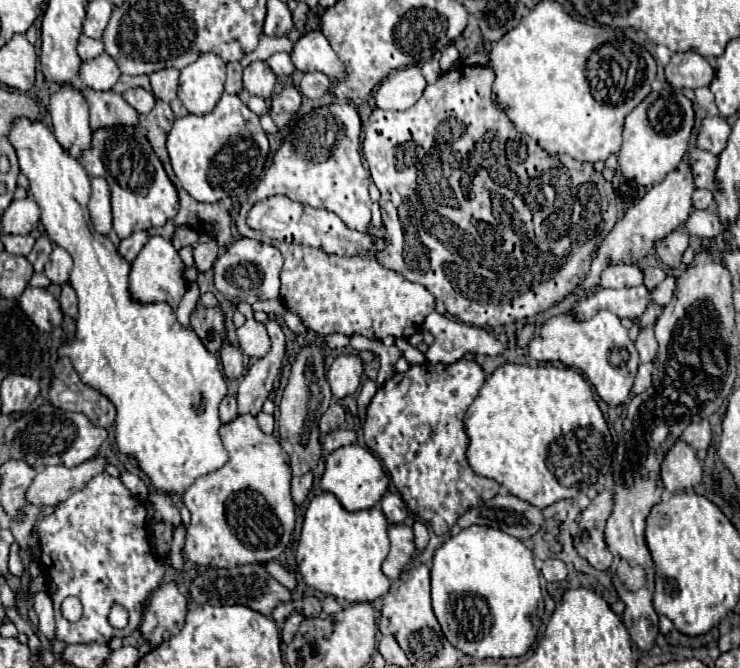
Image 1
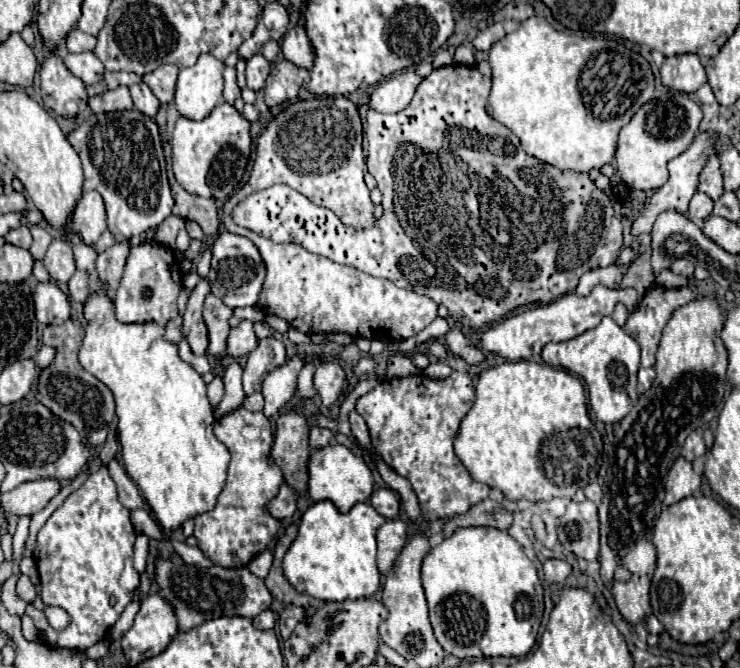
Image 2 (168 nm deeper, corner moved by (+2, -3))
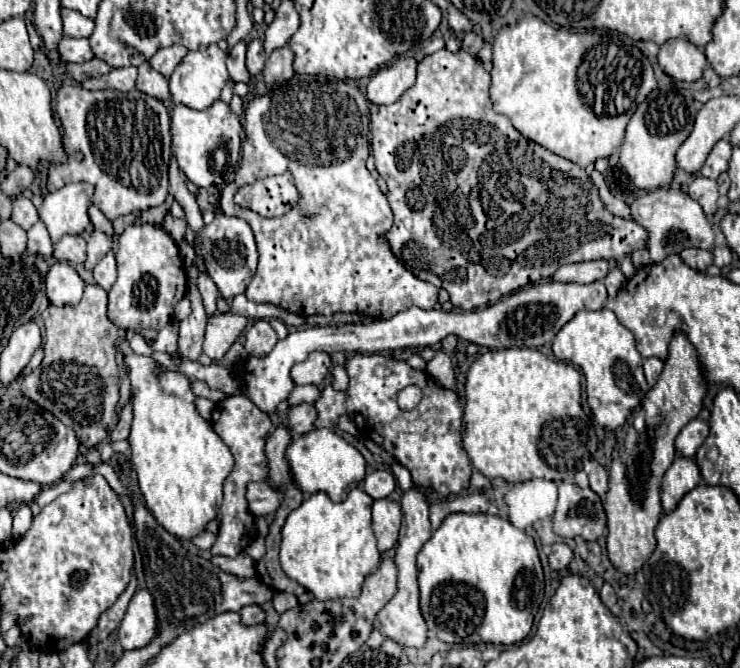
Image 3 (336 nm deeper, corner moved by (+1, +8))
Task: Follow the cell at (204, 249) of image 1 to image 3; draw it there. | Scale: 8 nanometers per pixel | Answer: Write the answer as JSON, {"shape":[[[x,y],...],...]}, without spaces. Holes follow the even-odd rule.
{"shape":[[[167,213],[165,217],[163,217],[163,229],[165,231],[169,231],[169,235],[177,241],[177,243],[181,243],[183,241],[183,235],[185,235],[185,229],[187,229],[187,221],[185,219],[177,219],[177,217],[173,217],[171,213]]]}

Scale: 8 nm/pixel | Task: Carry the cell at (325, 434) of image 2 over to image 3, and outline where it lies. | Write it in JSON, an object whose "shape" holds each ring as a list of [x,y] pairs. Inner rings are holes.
{"shape":[[[299,403],[289,409],[289,429],[293,435],[303,435],[313,429],[317,411],[309,403]]]}

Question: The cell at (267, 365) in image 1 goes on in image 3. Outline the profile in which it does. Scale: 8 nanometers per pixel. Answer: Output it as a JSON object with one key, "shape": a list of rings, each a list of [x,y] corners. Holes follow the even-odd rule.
{"shape":[[[257,319],[245,333],[245,349],[249,355],[263,357],[277,343],[277,333],[267,319]]]}

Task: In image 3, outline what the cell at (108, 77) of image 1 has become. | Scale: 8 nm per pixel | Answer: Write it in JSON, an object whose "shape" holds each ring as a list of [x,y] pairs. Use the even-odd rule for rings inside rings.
{"shape":[[[63,35],[57,49],[59,49],[59,55],[67,63],[81,63],[81,61],[93,59],[93,53],[91,53],[91,47],[89,47],[87,39],[73,39],[73,37]]]}

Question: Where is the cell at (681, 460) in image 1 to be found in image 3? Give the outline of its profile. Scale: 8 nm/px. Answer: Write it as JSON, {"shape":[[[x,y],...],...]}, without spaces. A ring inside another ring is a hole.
{"shape":[[[677,457],[673,465],[667,469],[661,485],[661,503],[665,513],[673,511],[681,497],[689,493],[701,481],[701,473],[697,465],[687,457]]]}

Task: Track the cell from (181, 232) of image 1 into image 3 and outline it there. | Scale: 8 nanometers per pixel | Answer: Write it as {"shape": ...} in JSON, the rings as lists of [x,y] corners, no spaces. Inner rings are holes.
{"shape":[[[169,195],[159,207],[151,207],[151,209],[143,211],[143,213],[139,215],[139,221],[141,221],[141,223],[161,223],[163,217],[165,217],[165,213],[169,211],[171,203],[173,203],[173,195]]]}

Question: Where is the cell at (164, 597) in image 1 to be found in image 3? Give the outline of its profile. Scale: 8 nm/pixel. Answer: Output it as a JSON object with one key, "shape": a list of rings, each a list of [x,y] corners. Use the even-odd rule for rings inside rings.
{"shape":[[[137,591],[119,625],[119,641],[125,651],[145,647],[157,635],[157,615],[149,591]]]}

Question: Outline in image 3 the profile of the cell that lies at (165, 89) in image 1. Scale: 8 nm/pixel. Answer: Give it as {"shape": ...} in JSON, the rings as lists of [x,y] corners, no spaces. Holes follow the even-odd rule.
{"shape":[[[171,45],[171,47],[163,47],[159,49],[151,59],[151,67],[155,71],[159,71],[161,75],[169,77],[173,73],[173,69],[181,63],[181,59],[187,55],[187,49],[183,45]]]}

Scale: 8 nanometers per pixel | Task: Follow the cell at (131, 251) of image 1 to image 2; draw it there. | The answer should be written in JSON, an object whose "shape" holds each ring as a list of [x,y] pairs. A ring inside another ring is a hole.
{"shape":[[[124,240],[124,242],[116,242],[114,246],[106,248],[96,260],[98,274],[106,282],[106,288],[108,288],[110,296],[114,296],[114,292],[116,292],[116,288],[120,284],[128,254],[130,254],[130,242]]]}

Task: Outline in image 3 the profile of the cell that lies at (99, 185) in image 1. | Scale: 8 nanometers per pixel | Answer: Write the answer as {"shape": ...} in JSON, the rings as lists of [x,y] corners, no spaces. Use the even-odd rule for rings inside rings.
{"shape":[[[67,183],[59,191],[47,193],[43,197],[39,219],[47,225],[51,241],[57,243],[63,235],[81,235],[91,225],[87,207],[91,205],[89,193],[91,185],[85,183]]]}

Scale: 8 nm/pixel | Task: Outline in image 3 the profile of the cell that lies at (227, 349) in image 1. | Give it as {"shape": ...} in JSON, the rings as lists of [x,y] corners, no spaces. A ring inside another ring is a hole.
{"shape":[[[191,265],[191,267],[187,269],[187,277],[197,285],[199,293],[201,293],[201,299],[203,299],[203,305],[205,305],[207,315],[213,315],[213,313],[217,311],[215,301],[217,301],[217,297],[219,297],[215,283],[207,277],[207,273],[201,273],[201,271],[197,269],[197,265]]]}

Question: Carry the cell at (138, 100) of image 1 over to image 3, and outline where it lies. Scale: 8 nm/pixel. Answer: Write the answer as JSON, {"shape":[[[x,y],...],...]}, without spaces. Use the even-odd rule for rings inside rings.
{"shape":[[[147,61],[139,65],[139,77],[137,77],[137,89],[157,97],[159,101],[167,101],[169,99],[169,87],[167,87],[167,79],[157,73]]]}

